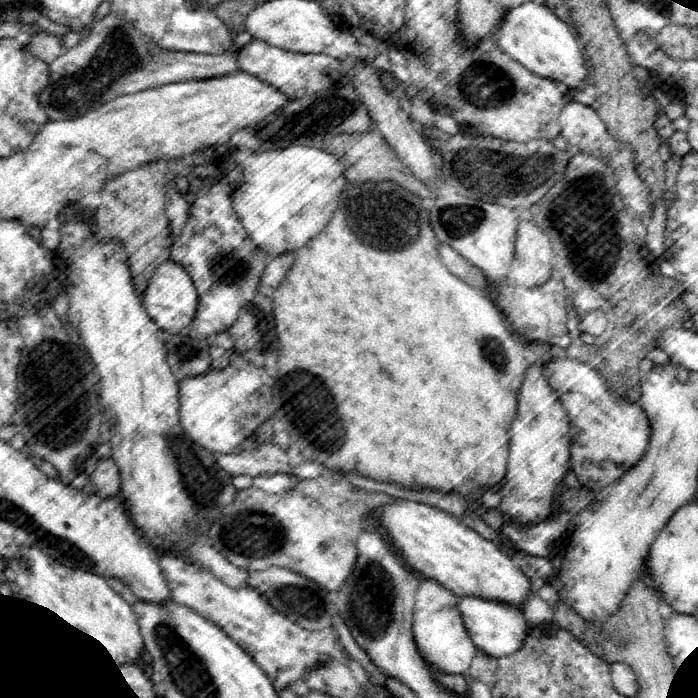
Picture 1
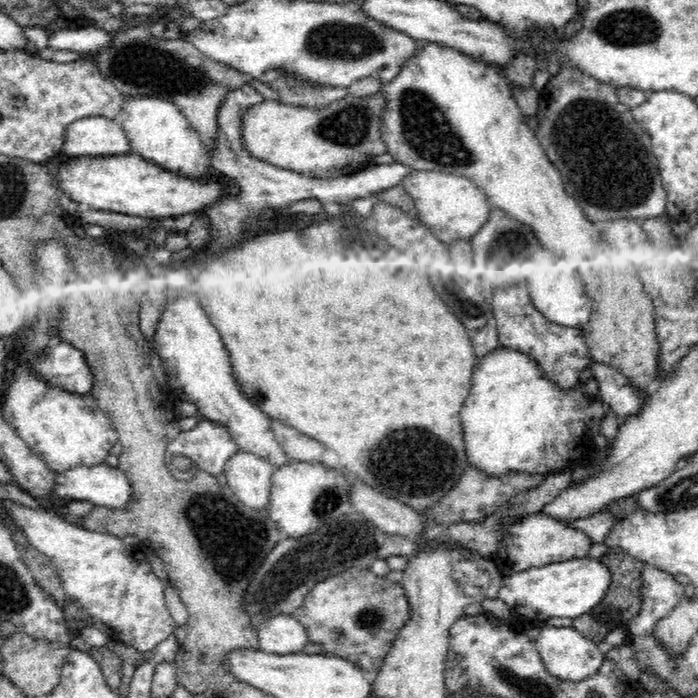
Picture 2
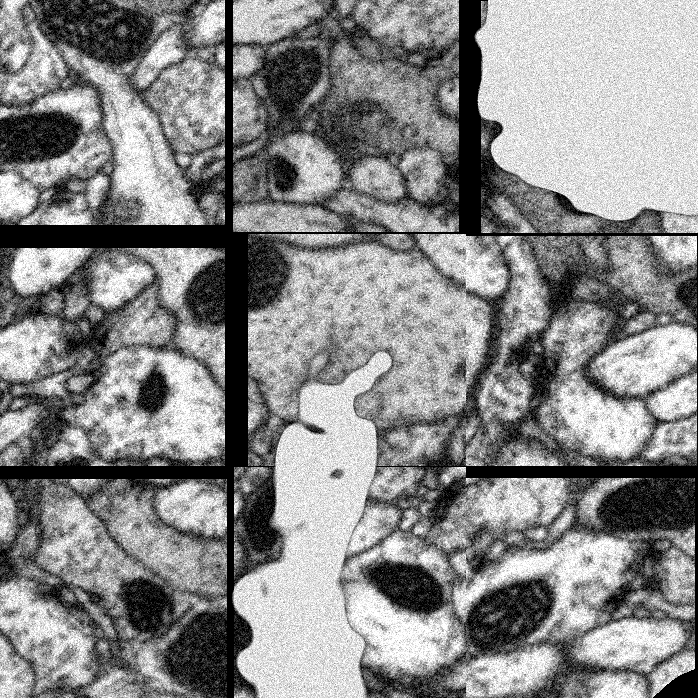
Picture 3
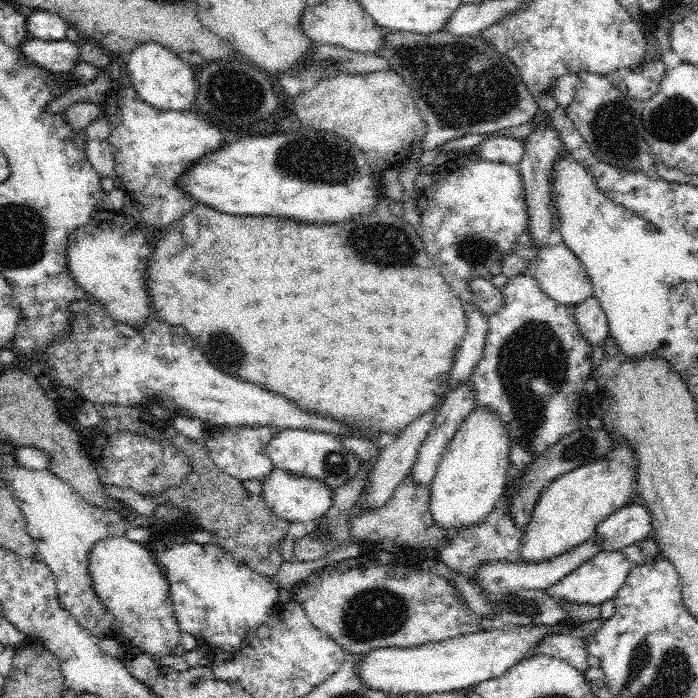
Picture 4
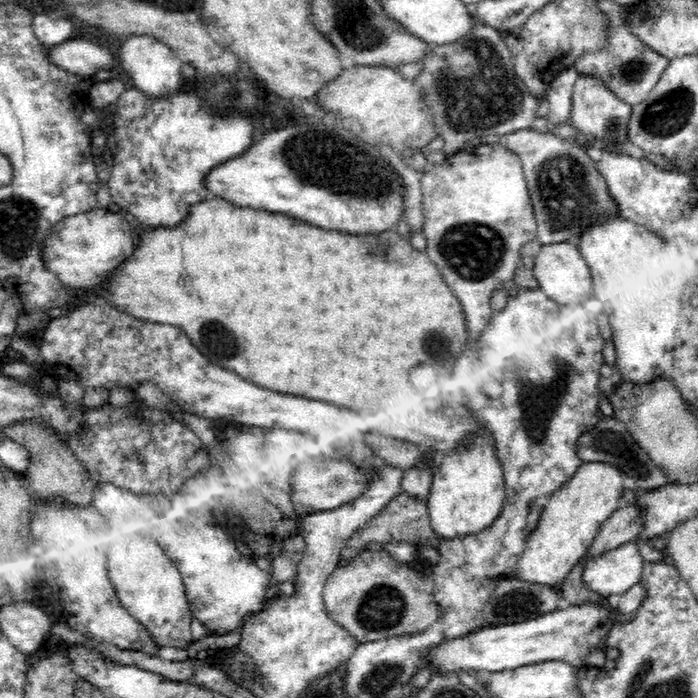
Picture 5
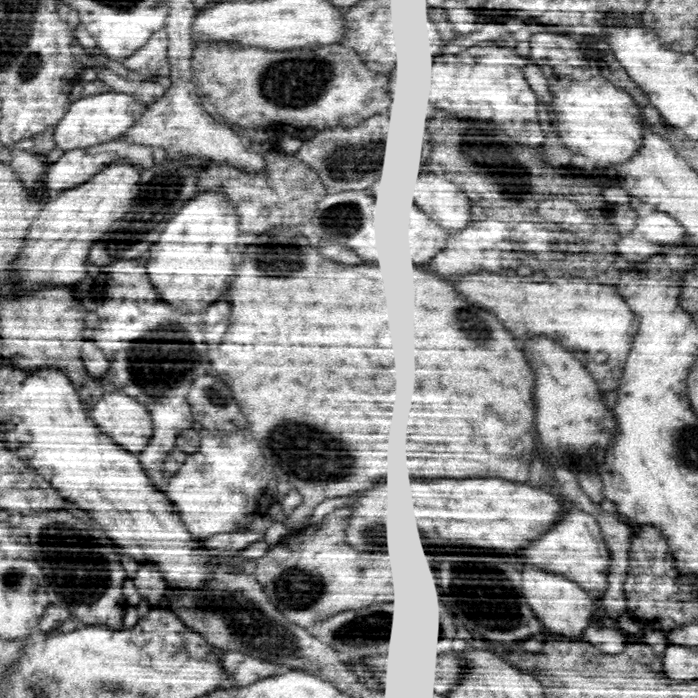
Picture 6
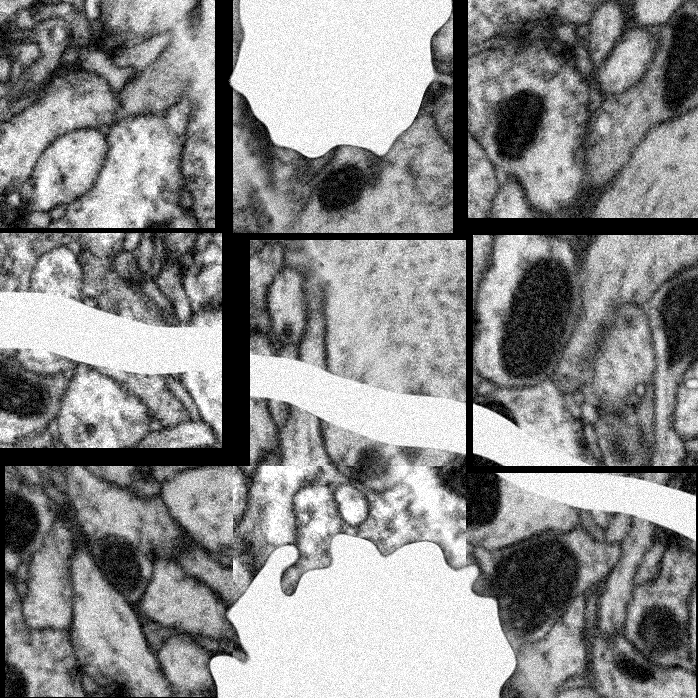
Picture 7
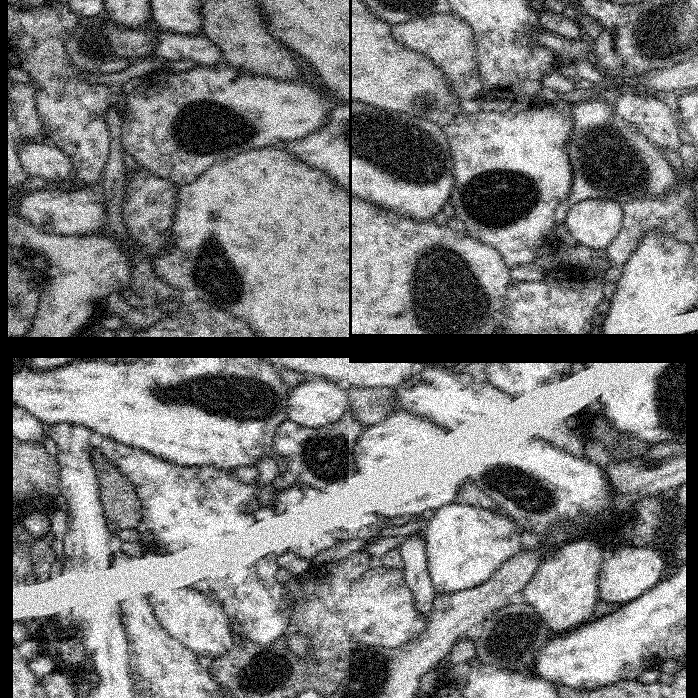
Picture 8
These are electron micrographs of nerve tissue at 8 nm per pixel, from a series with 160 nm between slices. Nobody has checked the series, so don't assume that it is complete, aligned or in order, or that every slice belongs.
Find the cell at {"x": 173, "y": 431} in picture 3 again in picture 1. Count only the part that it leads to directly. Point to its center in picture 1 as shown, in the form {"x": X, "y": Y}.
{"x": 285, "y": 197}

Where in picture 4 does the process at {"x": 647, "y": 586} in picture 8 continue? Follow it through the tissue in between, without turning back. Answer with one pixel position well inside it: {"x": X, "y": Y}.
{"x": 596, "y": 582}

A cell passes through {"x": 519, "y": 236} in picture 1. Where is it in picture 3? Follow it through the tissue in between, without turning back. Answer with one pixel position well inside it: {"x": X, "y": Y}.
{"x": 376, "y": 177}

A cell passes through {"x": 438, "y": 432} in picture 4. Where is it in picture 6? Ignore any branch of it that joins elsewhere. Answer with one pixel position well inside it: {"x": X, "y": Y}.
{"x": 216, "y": 318}

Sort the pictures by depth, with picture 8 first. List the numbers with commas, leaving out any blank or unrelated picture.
8, 7, 5, 4, 6, 1, 2, 3

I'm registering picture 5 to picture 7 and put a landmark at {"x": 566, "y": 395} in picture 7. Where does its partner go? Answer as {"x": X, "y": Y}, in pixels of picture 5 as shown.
{"x": 438, "y": 155}

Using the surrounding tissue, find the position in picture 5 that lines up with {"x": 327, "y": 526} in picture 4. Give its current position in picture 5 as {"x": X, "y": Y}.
{"x": 333, "y": 523}

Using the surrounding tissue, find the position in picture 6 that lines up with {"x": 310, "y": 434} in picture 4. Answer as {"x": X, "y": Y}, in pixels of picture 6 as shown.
{"x": 371, "y": 263}

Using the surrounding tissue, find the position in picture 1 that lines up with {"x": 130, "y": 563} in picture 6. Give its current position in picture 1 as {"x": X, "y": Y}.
{"x": 101, "y": 427}

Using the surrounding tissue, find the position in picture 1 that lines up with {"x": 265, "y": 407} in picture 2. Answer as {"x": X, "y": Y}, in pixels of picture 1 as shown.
{"x": 491, "y": 323}

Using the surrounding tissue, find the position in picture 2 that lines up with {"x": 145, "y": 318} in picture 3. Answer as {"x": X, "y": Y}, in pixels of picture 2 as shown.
{"x": 499, "y": 489}

